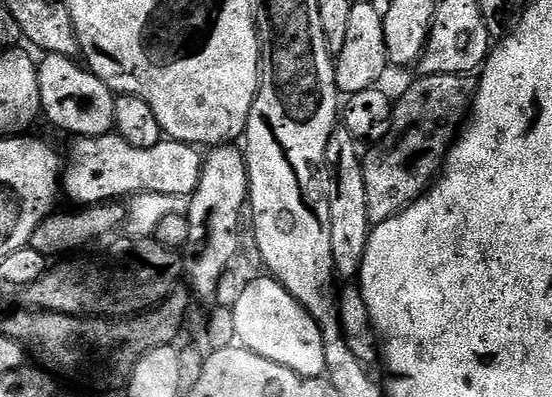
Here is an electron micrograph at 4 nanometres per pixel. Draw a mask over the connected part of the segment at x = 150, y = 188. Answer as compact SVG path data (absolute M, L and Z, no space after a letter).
M115 132L93 138L73 137L71 142L62 166L62 194L76 208L112 204L142 192L162 192L184 200L198 188L202 176L204 154L188 142L161 140L154 148L134 148Z

